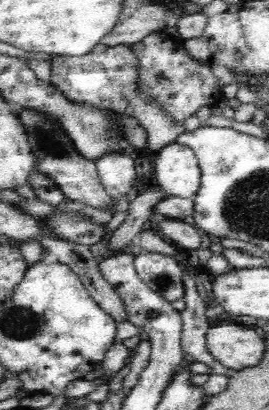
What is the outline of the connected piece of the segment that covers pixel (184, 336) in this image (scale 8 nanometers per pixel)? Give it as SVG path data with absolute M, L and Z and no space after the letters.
M178 261L182 268L182 276L184 276L184 285L186 293L184 302L186 309L180 312L183 320L183 329L181 332L181 346L190 360L197 363L205 363L212 369L211 373L218 375L231 376L231 370L221 365L206 348L206 333L210 330L212 323L206 320L206 307L200 298L195 282L195 275L189 269L190 262Z

